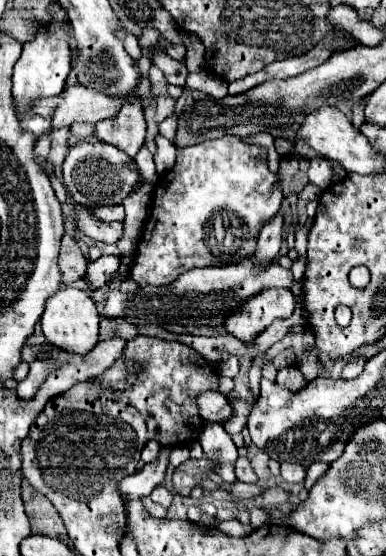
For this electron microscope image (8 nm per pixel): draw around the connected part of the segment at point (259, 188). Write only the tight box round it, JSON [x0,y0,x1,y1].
[130,136,282,286]

